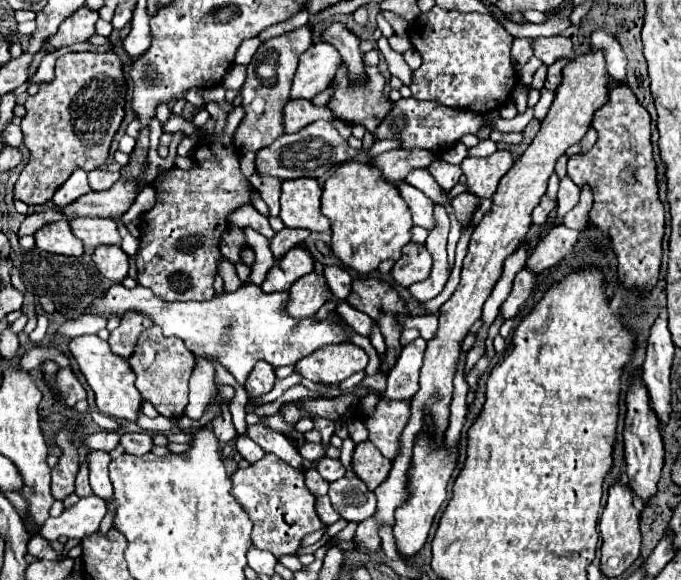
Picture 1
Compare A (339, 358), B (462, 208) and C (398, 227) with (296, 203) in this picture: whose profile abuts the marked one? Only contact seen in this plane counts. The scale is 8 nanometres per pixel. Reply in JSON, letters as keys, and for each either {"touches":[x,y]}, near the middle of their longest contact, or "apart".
{"A":"apart","B":"apart","C":{"touches":[322,212]}}

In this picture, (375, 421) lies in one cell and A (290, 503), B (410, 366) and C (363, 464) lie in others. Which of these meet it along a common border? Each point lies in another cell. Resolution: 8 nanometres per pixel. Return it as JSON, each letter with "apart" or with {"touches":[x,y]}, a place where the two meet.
{"A":"apart","B":{"touches":[395,400]},"C":{"touches":[378,450]}}

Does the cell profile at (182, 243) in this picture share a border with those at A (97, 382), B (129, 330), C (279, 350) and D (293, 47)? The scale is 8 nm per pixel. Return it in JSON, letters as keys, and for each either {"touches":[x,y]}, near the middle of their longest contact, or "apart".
{"A":"apart","B":"apart","C":{"touches":[173,301]},"D":{"touches":[234,146]}}

